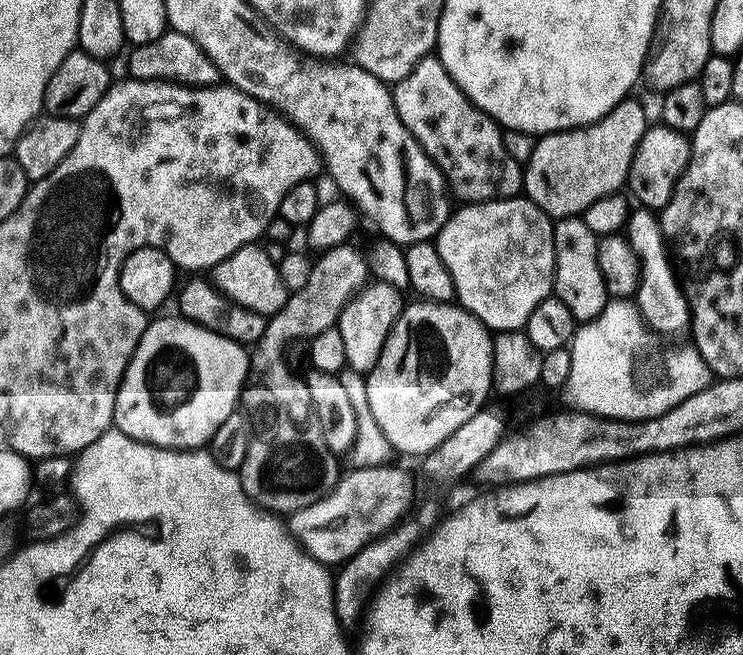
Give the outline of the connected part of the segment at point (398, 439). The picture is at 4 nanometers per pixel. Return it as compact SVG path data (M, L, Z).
M420 300L403 309L382 346L378 362L367 373L364 385L370 414L386 434L388 443L397 453L423 458L433 448L440 447L466 418L485 407L492 386L493 333L473 312L467 312L456 302L436 304L433 300Z

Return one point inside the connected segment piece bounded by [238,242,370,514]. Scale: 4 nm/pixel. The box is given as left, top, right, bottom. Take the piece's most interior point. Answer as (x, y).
(287, 467)

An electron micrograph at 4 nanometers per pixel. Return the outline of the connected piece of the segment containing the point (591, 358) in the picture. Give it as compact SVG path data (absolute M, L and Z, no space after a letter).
M620 298L609 299L594 319L581 323L571 342L570 378L562 395L573 409L609 416L612 420L649 420L666 414L678 402L698 394L713 383L714 373L708 369L695 344L676 344L664 365L664 352L657 337L638 315L635 307L627 308Z

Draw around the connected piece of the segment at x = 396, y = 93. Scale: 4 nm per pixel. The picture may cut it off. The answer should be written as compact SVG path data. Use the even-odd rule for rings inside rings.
M429 54L425 56L424 59L419 60L414 66L414 70L410 70L410 74L406 74L406 78L402 78L395 84L394 91L392 92L392 100L396 103L396 112L400 115L400 123L403 124L405 133L407 133L411 139L416 141L417 145L422 149L422 152L424 148L423 155L431 160L432 163L444 173L446 177L447 191L451 193L455 199L457 196L457 198L460 199L460 202L482 204L485 200L511 200L521 195L524 186L524 173L522 171L522 166L514 158L510 158L510 154L506 154L504 134L501 125L497 124L492 117L483 112L481 108L478 107L474 101L472 101L472 99L458 87L458 85L456 85L452 75L444 69L444 64L435 55Z

